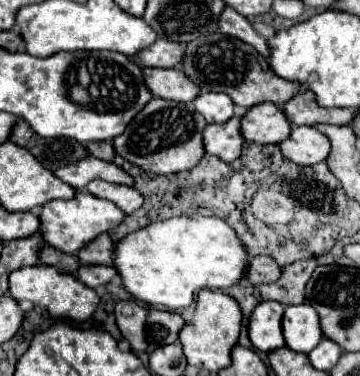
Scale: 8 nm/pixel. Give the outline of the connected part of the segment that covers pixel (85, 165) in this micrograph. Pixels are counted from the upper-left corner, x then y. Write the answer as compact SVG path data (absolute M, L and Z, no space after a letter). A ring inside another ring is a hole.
M86 156L70 166L58 168L54 174L62 182L74 186L74 190L84 190L86 184L96 178L112 182L112 184L126 184L126 186L134 184L134 180L122 168L118 168L114 162L104 162L94 156Z

